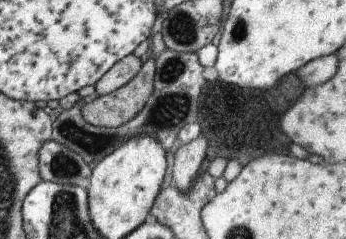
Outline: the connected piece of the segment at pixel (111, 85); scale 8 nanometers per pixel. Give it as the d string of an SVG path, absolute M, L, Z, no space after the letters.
M126 55L123 59L115 62L104 76L101 76L94 84L98 95L107 95L113 90L126 84L140 68L140 59L134 55Z

